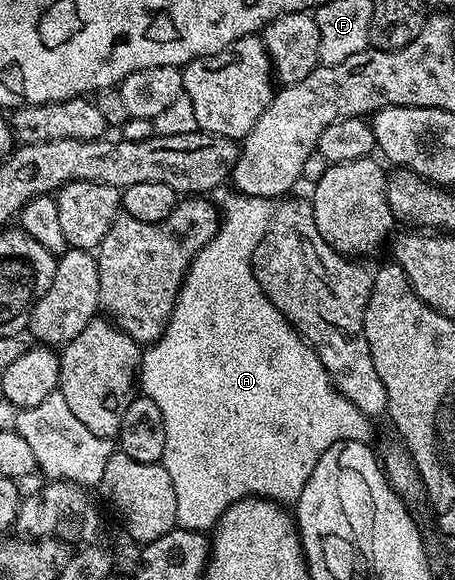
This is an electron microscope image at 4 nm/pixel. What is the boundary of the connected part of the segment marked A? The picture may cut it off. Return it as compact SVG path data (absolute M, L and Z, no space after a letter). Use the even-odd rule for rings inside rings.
M234 190L221 203L221 223L217 234L208 242L191 263L191 269L187 271L187 277L183 279L183 285L179 291L177 302L173 306L173 314L169 318L169 326L165 326L165 334L153 344L148 344L142 349L139 362L138 387L142 395L148 396L153 402L157 402L157 410L161 410L161 418L165 421L165 450L163 451L163 464L169 472L170 481L173 482L174 493L177 494L178 527L187 528L190 532L206 533L214 529L216 522L229 510L229 506L236 504L238 500L246 500L248 496L257 496L265 500L274 500L284 506L294 505L299 499L301 490L305 490L305 482L309 482L309 474L313 474L313 466L317 466L317 458L342 440L368 439L371 432L372 421L353 402L349 402L335 388L331 376L325 370L321 358L311 349L302 336L291 327L291 323L284 318L281 310L269 302L269 298L261 290L257 282L255 272L251 268L251 259L261 242L265 238L267 227L271 221L271 215L275 213L275 204L260 196L245 196Z

